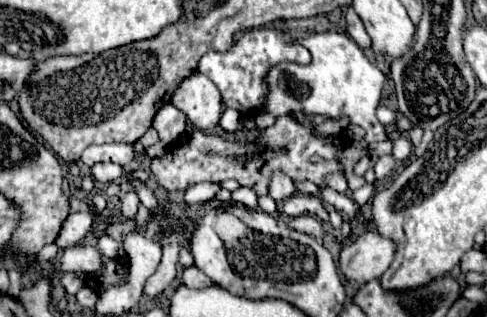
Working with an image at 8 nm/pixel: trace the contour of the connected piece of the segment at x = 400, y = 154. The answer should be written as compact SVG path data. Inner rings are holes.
M398 135L394 140L392 155L398 161L406 161L412 151L412 143L405 135Z

